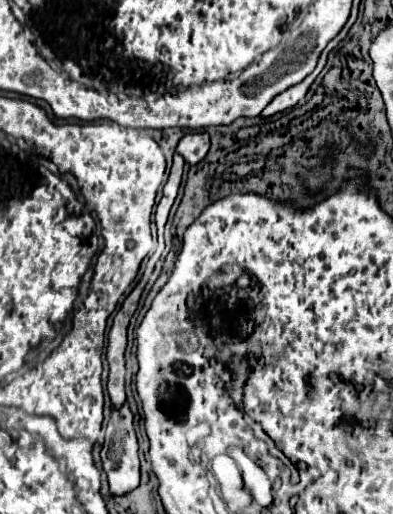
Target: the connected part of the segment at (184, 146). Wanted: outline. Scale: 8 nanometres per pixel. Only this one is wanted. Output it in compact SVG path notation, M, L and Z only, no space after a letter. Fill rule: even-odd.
M188 133L180 139L176 151L184 157L188 165L196 165L204 159L204 155L208 153L208 147L210 147L208 133Z

